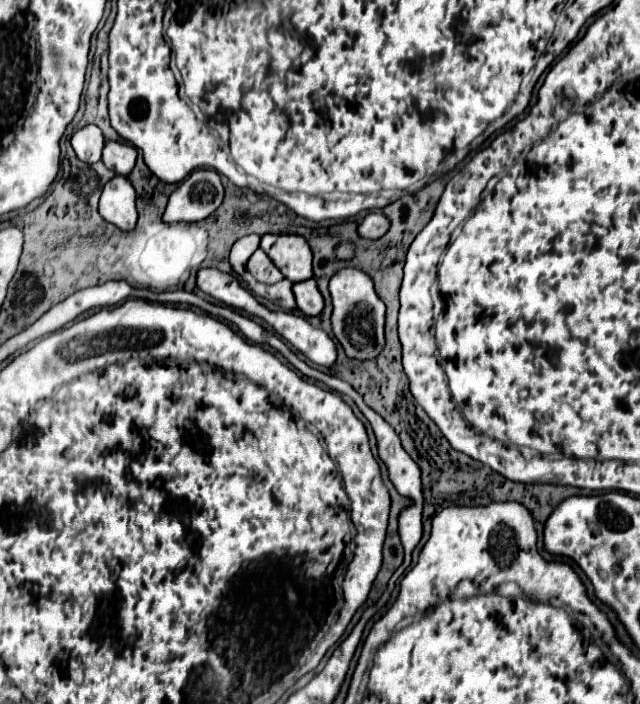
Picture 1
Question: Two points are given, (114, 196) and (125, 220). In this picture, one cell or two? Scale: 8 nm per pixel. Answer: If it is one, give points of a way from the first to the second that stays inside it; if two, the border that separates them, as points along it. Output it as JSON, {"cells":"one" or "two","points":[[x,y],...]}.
{"cells":"one","points":[[121,208]]}

